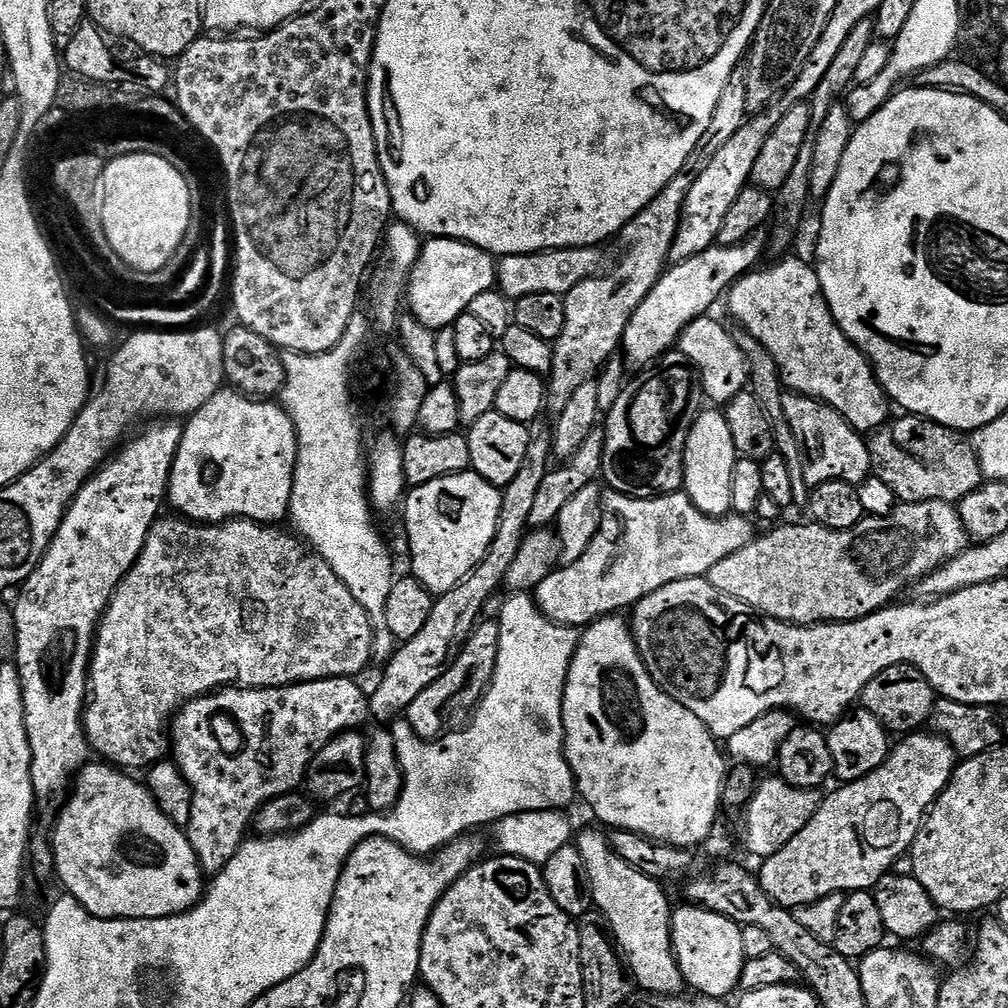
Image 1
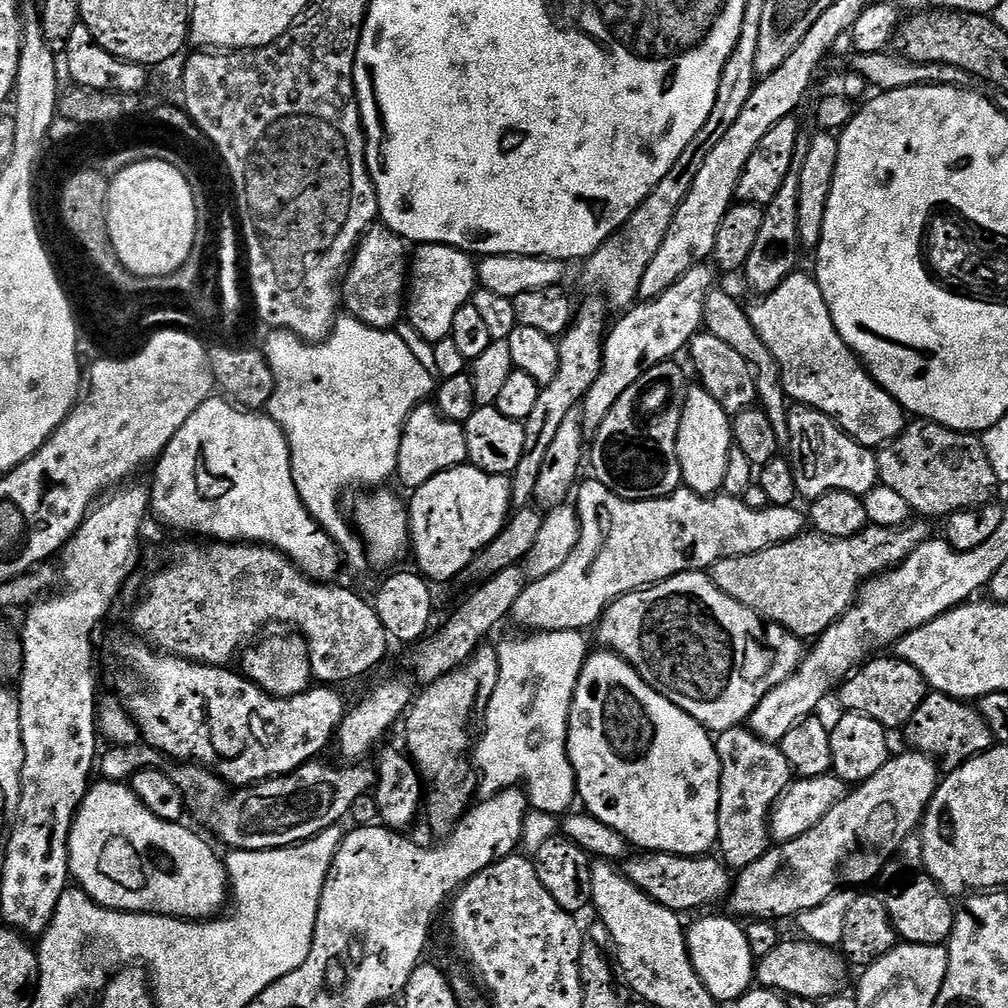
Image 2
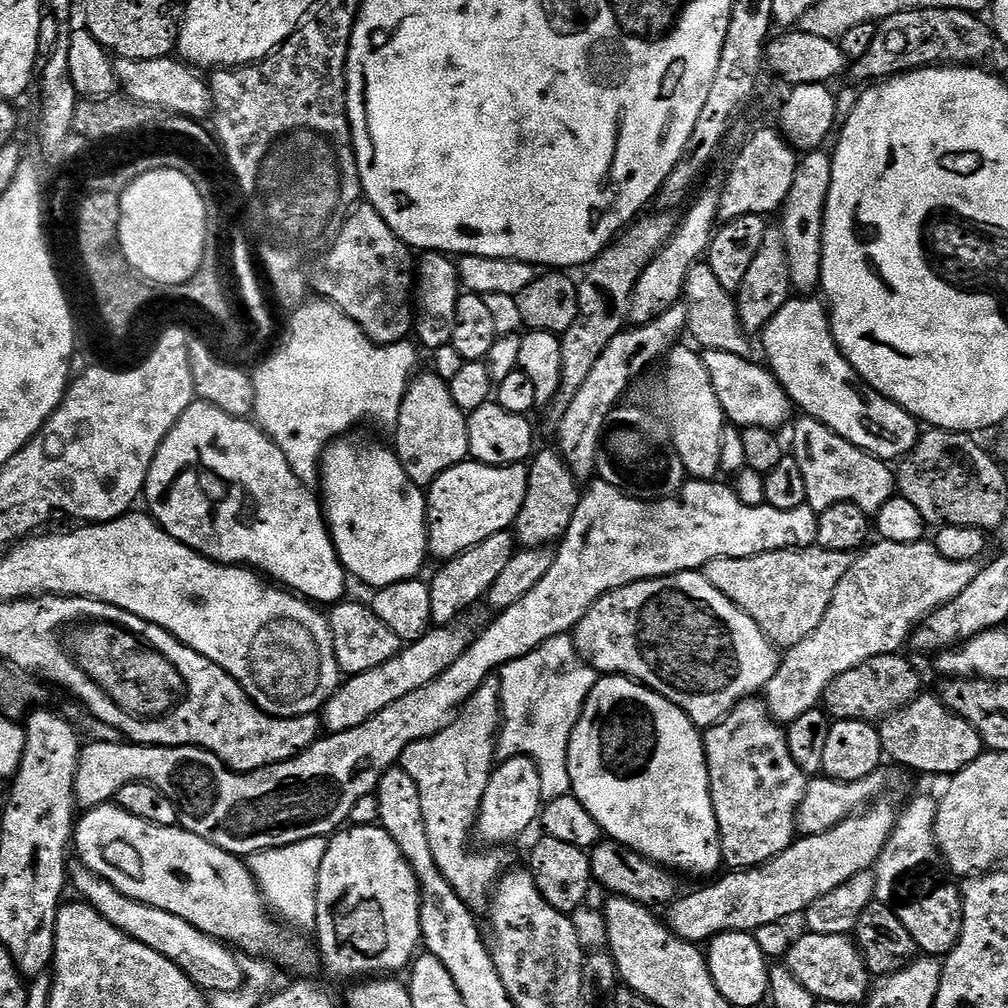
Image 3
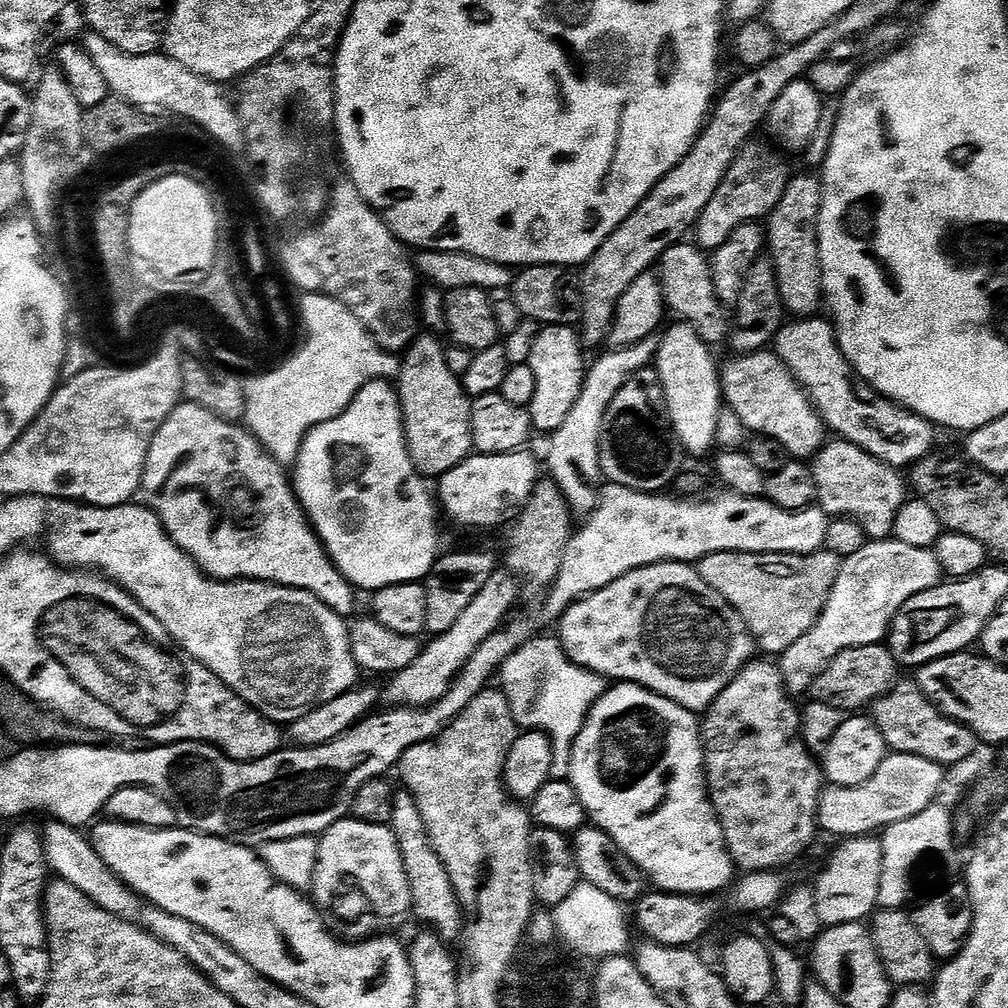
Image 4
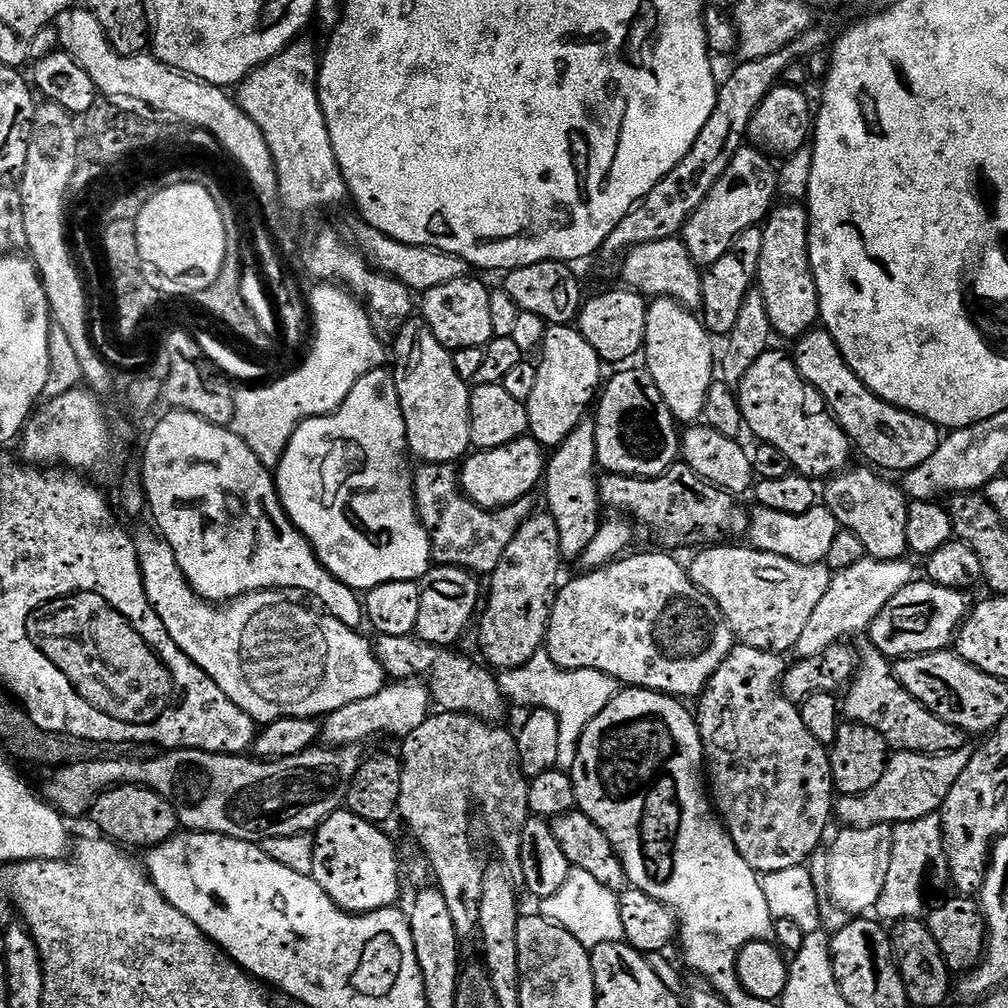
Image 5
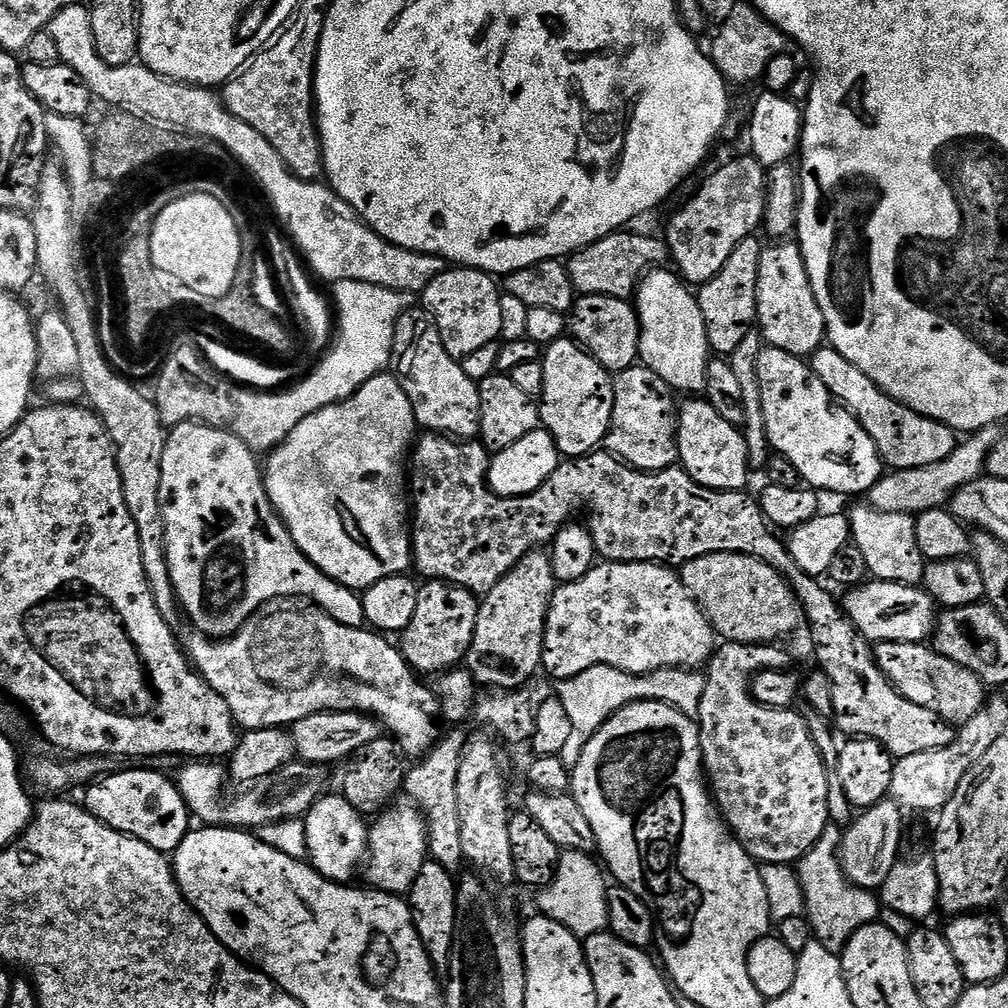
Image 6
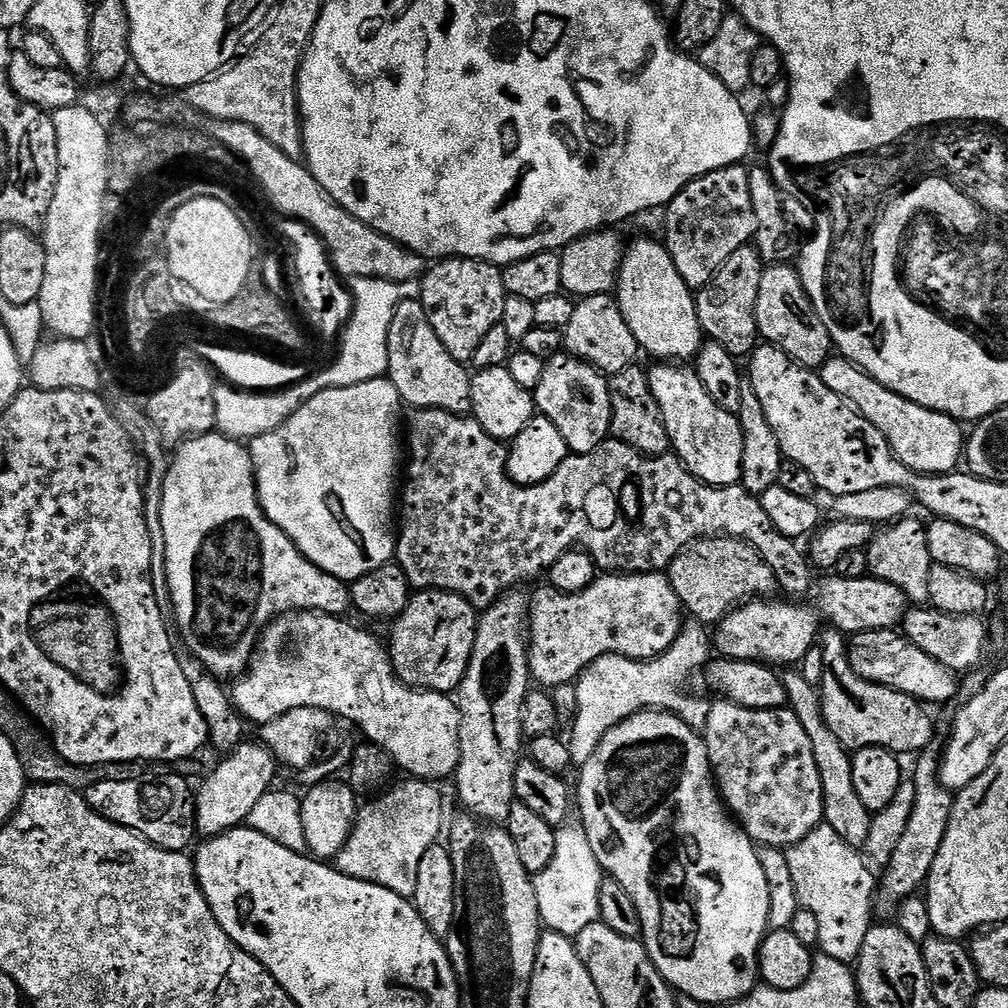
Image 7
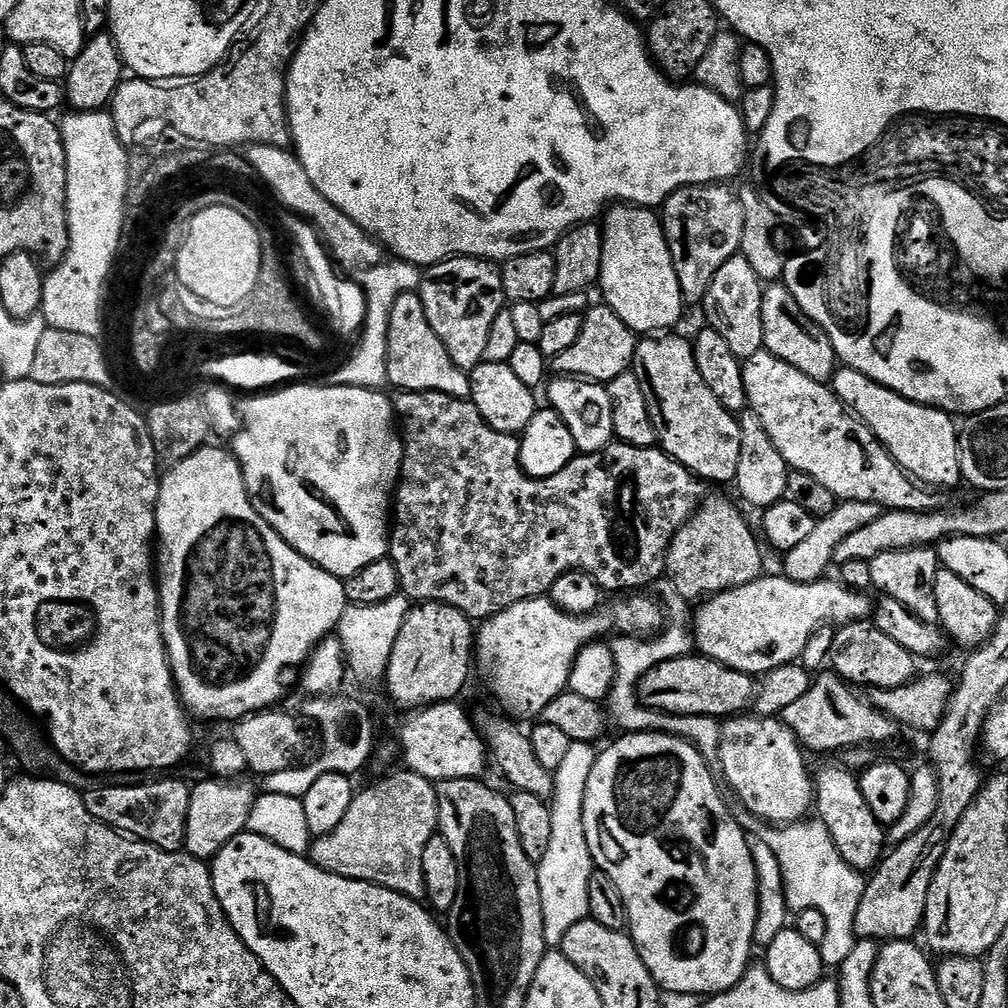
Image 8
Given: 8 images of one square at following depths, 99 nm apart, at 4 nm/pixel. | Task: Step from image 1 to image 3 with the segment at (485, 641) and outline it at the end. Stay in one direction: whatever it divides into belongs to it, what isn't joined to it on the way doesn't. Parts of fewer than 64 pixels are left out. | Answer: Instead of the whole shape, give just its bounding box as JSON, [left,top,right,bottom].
[398,678,515,908]

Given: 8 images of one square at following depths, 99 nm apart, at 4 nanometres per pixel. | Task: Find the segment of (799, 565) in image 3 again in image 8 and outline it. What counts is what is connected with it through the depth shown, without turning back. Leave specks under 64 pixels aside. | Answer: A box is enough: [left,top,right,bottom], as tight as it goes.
[667,496,765,602]

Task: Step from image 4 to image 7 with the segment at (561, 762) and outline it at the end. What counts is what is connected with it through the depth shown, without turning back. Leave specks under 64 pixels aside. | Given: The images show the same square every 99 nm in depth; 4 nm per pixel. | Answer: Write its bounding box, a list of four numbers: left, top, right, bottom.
[568,619,710,766]

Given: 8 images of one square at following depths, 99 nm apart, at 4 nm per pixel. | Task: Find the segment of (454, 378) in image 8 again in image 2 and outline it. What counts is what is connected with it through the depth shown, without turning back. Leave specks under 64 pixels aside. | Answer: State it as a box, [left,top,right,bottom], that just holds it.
[396,403,469,490]

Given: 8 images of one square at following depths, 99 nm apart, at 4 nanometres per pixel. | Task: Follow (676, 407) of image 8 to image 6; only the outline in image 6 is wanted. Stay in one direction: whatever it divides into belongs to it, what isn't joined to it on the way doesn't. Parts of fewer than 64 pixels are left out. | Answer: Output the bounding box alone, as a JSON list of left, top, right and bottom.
[676,398,749,492]

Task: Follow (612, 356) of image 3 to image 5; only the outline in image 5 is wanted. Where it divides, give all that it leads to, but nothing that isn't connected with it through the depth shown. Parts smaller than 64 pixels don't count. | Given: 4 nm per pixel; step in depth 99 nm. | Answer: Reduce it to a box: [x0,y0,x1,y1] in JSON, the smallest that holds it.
[546,422,602,561]

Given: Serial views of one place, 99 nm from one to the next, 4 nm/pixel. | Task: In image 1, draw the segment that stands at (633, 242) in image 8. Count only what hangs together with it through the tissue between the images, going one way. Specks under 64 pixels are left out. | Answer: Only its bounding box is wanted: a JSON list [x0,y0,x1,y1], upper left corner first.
[683,411,738,516]

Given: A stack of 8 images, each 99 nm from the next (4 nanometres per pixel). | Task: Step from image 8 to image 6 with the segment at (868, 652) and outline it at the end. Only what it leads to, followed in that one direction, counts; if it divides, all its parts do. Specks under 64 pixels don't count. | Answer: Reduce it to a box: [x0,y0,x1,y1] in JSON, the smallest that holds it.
[874,642,986,726]

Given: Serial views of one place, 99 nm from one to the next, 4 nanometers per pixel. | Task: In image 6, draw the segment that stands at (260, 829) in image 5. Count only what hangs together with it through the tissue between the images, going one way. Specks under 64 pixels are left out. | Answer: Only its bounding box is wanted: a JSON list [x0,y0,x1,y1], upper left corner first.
[175,762,329,830]

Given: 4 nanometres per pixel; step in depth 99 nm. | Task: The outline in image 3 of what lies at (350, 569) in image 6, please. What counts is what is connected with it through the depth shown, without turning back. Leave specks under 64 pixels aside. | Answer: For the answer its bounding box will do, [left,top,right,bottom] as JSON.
[319,438,429,590]

